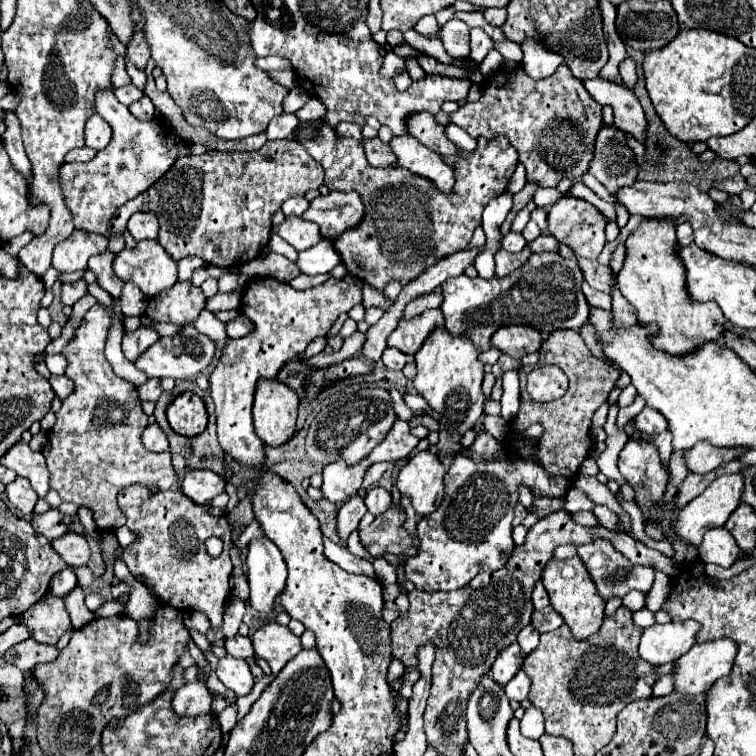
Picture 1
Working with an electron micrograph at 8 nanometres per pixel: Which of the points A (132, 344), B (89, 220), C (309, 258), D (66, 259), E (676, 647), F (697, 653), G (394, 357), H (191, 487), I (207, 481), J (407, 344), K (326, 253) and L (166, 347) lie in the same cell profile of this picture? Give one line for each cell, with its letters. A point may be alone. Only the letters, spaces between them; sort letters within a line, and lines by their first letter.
A
B
C K
D
E
F
G
H I
J
L

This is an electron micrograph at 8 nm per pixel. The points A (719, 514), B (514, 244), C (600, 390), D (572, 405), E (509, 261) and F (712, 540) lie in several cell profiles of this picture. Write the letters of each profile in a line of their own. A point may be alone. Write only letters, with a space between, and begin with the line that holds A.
A
B
C D
E
F

